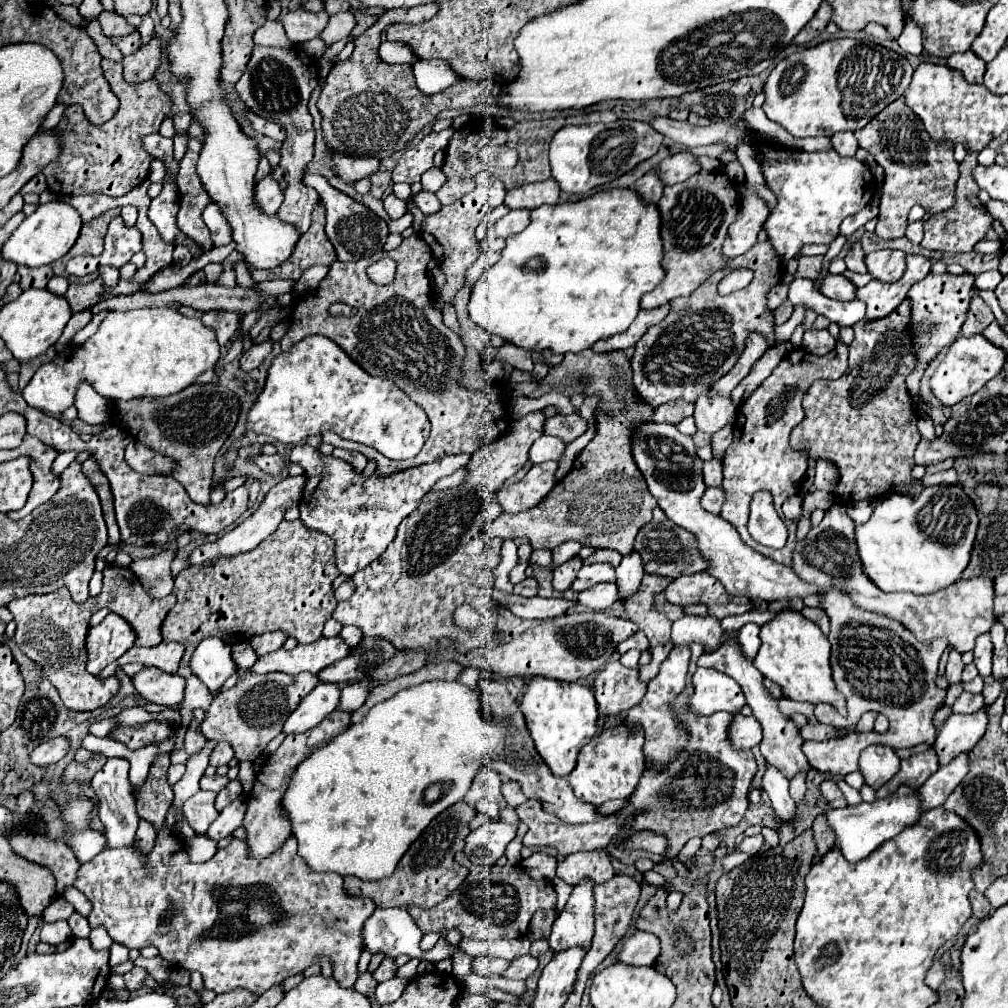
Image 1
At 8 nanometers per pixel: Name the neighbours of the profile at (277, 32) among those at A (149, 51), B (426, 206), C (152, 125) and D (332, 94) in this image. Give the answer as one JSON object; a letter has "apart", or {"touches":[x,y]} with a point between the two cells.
{"A":"apart","B":"apart","C":"apart","D":"apart"}

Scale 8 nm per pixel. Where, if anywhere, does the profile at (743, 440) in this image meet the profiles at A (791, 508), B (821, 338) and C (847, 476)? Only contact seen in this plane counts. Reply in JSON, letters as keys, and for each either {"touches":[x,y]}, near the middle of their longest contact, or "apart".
{"A":{"touches":[782,509]},"B":{"touches":[816,355]},"C":{"touches":[803,406]}}

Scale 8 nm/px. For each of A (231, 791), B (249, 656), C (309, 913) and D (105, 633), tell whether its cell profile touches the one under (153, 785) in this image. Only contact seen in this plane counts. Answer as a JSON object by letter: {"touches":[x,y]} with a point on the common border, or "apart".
{"A":"apart","B":"apart","C":{"touches":[165,820]},"D":"apart"}

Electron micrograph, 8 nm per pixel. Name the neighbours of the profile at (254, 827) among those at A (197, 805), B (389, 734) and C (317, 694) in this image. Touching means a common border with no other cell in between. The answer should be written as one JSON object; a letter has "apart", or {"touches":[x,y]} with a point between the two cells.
{"A":"apart","B":{"touches":[292,775]},"C":{"touches":[312,727]}}

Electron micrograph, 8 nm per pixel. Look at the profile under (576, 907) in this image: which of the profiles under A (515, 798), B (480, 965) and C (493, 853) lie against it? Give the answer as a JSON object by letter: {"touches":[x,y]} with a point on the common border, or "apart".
{"A":"apart","B":"apart","C":"apart"}

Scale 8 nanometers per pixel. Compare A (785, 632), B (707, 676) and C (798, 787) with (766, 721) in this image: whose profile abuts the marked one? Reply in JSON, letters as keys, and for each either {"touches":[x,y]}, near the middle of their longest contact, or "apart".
{"A":{"touches":[758,670]},"B":{"touches":[730,676]},"C":{"touches":[796,774]}}

